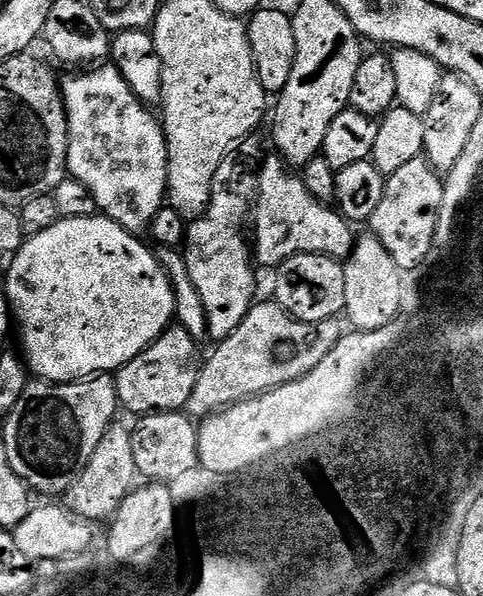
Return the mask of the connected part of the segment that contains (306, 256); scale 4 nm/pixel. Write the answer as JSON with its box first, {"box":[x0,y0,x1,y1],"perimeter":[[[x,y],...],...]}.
{"box":[273,253,348,325],"perimeter":[[[298,253],[278,266],[274,273],[273,299],[299,321],[319,325],[337,316],[343,308],[348,308],[347,275],[344,266],[336,258],[326,257],[323,253]]]}

